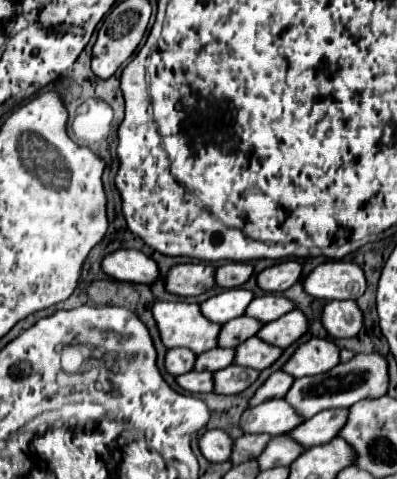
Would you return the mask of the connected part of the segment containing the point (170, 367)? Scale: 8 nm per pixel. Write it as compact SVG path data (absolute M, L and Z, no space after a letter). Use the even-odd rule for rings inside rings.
M169 349L165 357L165 367L171 375L183 375L189 373L195 367L197 355L191 349Z

